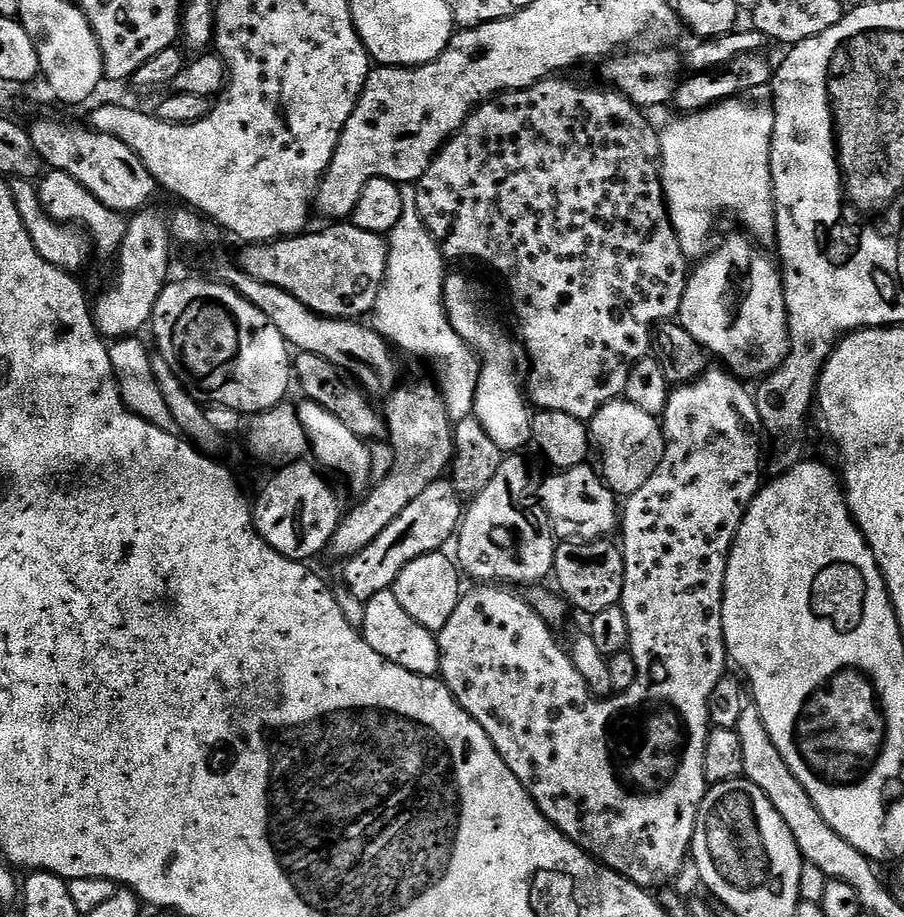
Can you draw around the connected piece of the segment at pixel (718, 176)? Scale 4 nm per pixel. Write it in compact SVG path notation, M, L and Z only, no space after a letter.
M771 87L750 90L741 96L711 104L701 112L681 115L680 120L668 124L660 132L660 177L664 200L668 203L668 217L678 234L682 254L700 258L709 251L708 239L716 228L716 219L729 212L740 219L745 233L757 245L771 245L776 238L776 199L772 189L772 135L776 105Z

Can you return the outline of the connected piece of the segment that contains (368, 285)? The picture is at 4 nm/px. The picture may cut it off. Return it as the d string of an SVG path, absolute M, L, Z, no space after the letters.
M332 222L321 232L305 231L299 236L287 236L282 240L271 240L269 244L244 244L241 247L238 267L246 274L258 278L258 282L270 282L278 290L286 290L302 306L306 306L317 316L330 320L359 321L371 313L378 302L388 261L388 242L379 232L362 230L351 222Z

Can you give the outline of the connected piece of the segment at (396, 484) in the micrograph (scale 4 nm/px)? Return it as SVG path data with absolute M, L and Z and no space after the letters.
M416 380L405 388L397 387L387 397L386 403L386 428L388 424L388 440L392 443L392 469L380 485L377 483L369 487L367 493L357 499L360 501L349 512L347 509L343 513L330 545L330 552L341 558L356 556L366 550L366 546L370 546L370 542L374 542L374 538L378 538L378 534L382 534L382 530L386 530L386 526L390 526L390 522L394 522L394 518L398 518L398 514L402 514L402 510L406 510L406 506L410 506L410 502L414 502L422 490L426 490L426 486L445 475L452 459L454 424L448 418L440 389L435 383Z

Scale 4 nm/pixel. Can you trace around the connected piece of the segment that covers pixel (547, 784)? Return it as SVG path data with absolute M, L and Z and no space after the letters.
M715 366L709 367L696 380L690 381L689 384L681 384L671 389L668 405L662 417L662 451L658 457L658 463L653 468L650 478L646 478L646 482L638 489L634 490L634 494L630 494L623 501L622 515L618 520L619 535L624 535L622 539L622 551L624 554L624 585L622 586L622 598L619 605L621 610L626 614L626 626L630 626L630 638L628 639L628 651L631 652L634 662L636 663L636 677L634 682L628 687L625 692L615 693L607 698L592 698L589 699L589 704L580 704L586 697L586 689L584 686L584 679L578 674L577 668L573 665L571 655L564 649L558 646L557 640L554 638L550 626L545 623L543 619L537 614L532 607L529 606L527 599L523 595L515 596L515 591L509 590L504 586L472 586L472 588L463 593L458 602L458 606L454 606L454 614L450 614L450 622L446 622L446 626L438 633L438 643L440 646L440 670L439 675L442 677L445 686L452 691L452 697L459 702L466 710L466 714L470 714L470 718L474 718L474 722L478 722L478 726L482 726L482 730L486 730L486 734L490 738L490 742L498 750L498 754L502 758L502 762L506 766L510 766L510 770L514 774L514 778L518 778L518 782L522 782L522 786L530 794L530 798L538 806L538 810L542 810L542 814L549 822L556 827L566 838L570 838L576 845L582 849L583 852L588 853L593 860L600 861L605 868L614 870L618 874L622 874L630 882L634 882L639 888L647 888L649 890L655 889L655 884L664 884L667 880L672 880L680 872L680 867L684 864L684 859L687 861L690 856L690 849L692 846L692 839L694 838L694 830L696 829L696 819L698 818L698 810L700 803L704 797L704 793L708 791L710 785L706 774L704 773L704 754L706 746L706 738L708 737L708 729L710 721L708 719L708 703L712 697L712 692L720 685L721 680L725 679L726 672L724 672L724 660L729 659L727 648L724 647L724 631L722 630L722 598L724 597L724 579L726 578L726 566L728 565L728 554L732 551L732 544L736 541L736 532L740 529L740 523L744 520L744 510L747 508L749 502L756 496L762 487L762 479L760 480L760 448L758 443L757 432L760 428L760 415L758 414L758 406L756 405L756 397L751 391L747 392L744 389L745 381L732 375L731 372L725 370L723 367Z

